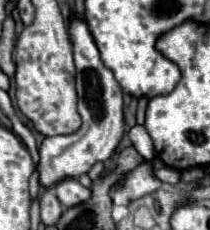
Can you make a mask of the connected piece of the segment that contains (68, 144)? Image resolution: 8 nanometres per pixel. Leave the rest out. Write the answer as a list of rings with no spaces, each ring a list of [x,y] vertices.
[[[74,19],[70,23],[70,35],[72,35],[72,47],[74,47],[74,63],[76,63],[76,91],[78,91],[78,103],[80,103],[80,115],[82,125],[78,131],[70,135],[56,135],[46,137],[38,149],[40,161],[38,161],[38,181],[42,187],[54,187],[62,177],[78,179],[80,175],[86,175],[96,161],[106,161],[114,149],[118,147],[122,135],[124,135],[124,99],[122,89],[118,81],[114,79],[114,73],[102,65],[98,47],[94,45],[94,39],[90,37],[90,31],[84,21]]]

